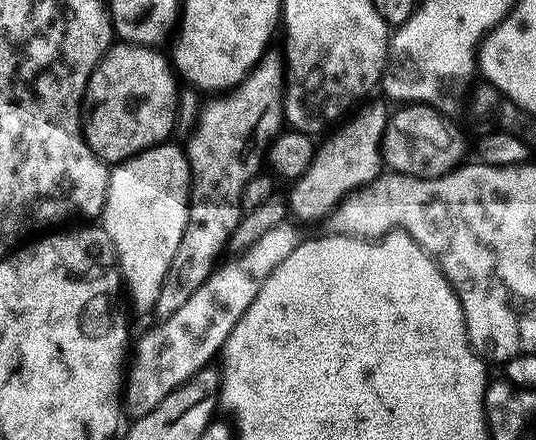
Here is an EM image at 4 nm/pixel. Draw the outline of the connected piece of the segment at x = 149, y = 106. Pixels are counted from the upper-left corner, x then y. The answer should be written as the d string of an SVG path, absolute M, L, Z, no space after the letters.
M125 42L115 43L107 50L106 57L96 65L94 73L90 75L90 81L86 87L86 95L84 97L84 135L90 149L92 149L100 159L107 162L130 160L132 157L140 155L144 150L154 148L157 144L161 144L171 139L170 131L172 131L173 128L176 128L176 121L178 118L178 98L180 95L180 87L178 88L179 81L176 79L176 72L172 67L171 61L167 59L167 57L165 60L165 58L158 52L161 51L141 44L127 44Z

